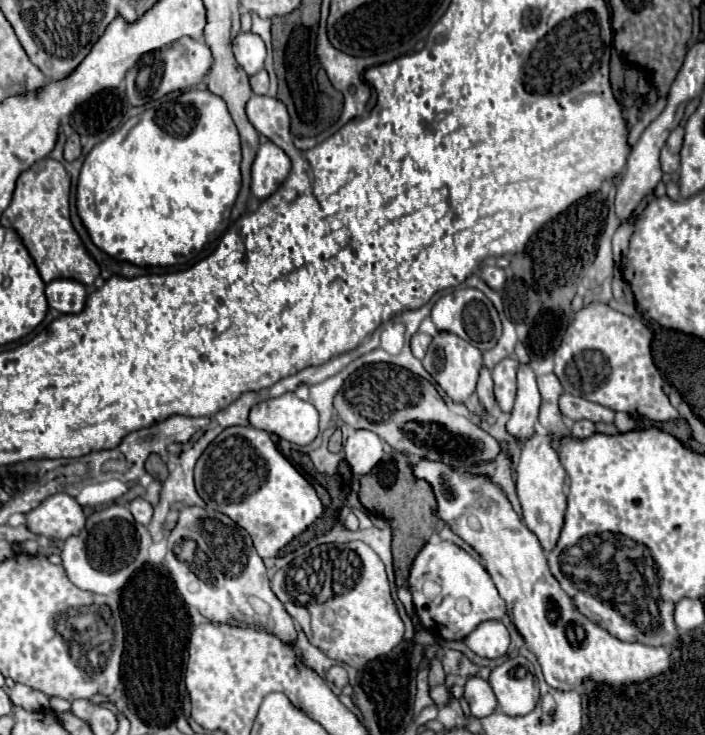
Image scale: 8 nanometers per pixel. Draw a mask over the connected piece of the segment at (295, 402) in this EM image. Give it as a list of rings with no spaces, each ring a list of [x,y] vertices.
[[[295,393],[257,403],[249,413],[249,421],[253,427],[279,435],[295,445],[309,445],[319,433],[317,409],[301,401]]]

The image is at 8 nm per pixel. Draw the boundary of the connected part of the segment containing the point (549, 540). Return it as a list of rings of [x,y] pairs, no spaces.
[[[533,435],[529,441],[525,441],[521,459],[517,465],[517,495],[519,495],[521,509],[523,509],[525,525],[537,535],[541,547],[547,553],[557,545],[559,533],[563,529],[563,513],[567,509],[563,481],[565,481],[565,469],[561,467],[559,455],[551,447],[549,437]]]

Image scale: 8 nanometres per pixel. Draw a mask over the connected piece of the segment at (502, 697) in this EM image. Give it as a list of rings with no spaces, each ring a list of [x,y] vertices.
[[[521,655],[507,659],[503,665],[497,665],[489,675],[489,685],[503,713],[511,717],[527,715],[539,703],[535,669]]]

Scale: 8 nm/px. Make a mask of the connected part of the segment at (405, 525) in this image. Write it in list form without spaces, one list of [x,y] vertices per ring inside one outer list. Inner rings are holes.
[[[395,453],[393,457],[387,457],[379,465],[375,465],[369,475],[361,477],[359,501],[369,513],[381,515],[385,521],[389,521],[389,525],[393,529],[391,549],[393,549],[395,581],[397,581],[397,587],[403,587],[403,583],[409,577],[409,569],[411,569],[415,555],[427,543],[427,539],[433,535],[435,525],[439,521],[437,503],[435,503],[435,495],[433,495],[431,487],[425,481],[419,481],[413,477],[407,455]]]

